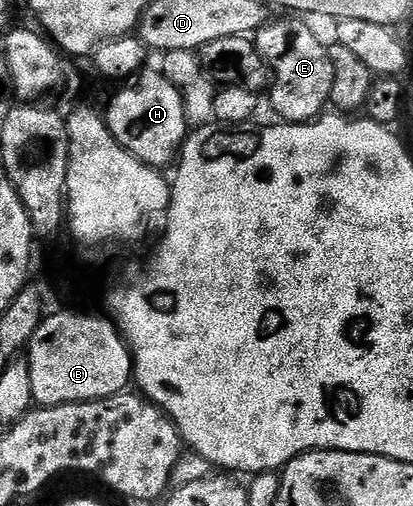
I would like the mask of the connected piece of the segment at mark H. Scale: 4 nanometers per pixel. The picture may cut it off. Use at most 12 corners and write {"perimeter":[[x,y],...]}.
{"perimeter":[[146,69],[104,107],[112,137],[166,169],[188,134],[184,101]]}

